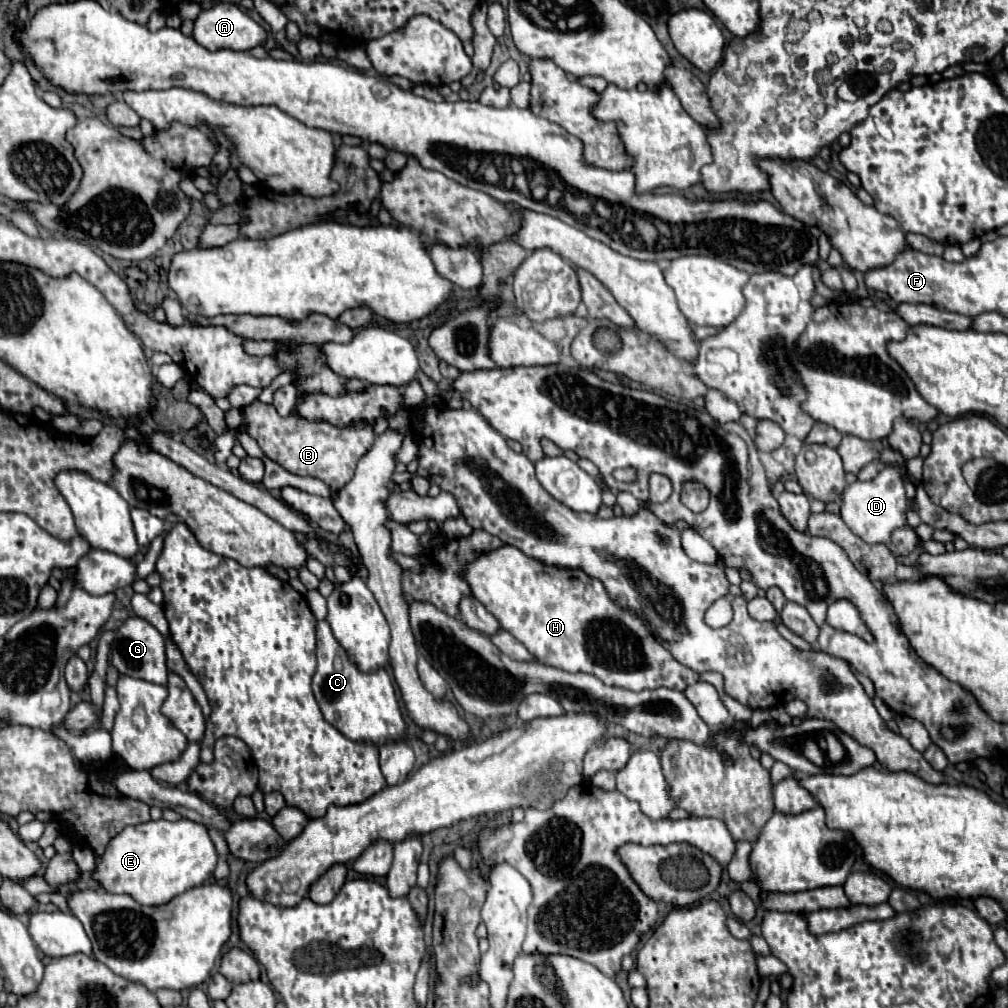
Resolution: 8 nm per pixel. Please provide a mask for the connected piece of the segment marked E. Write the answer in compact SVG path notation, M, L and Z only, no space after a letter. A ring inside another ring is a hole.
M181 818L177 822L149 820L145 824L127 826L117 834L103 858L97 858L95 880L113 894L131 894L139 904L155 906L169 902L189 888L201 886L217 866L217 850L203 824Z

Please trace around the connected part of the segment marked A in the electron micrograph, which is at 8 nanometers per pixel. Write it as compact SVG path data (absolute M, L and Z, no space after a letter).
M225 2L199 14L193 38L211 52L223 48L247 52L265 44L267 32L249 14L241 12L235 4Z

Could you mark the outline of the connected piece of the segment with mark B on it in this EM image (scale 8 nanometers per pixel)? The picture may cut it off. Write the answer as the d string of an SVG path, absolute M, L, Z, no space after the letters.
M259 400L243 408L243 424L247 426L247 434L257 440L267 458L271 458L291 474L323 480L333 494L347 482L351 482L359 458L373 446L375 440L373 426L369 422L359 420L351 426L335 426L325 420L307 420L295 410L287 418L283 418L277 414L273 404L263 404Z

